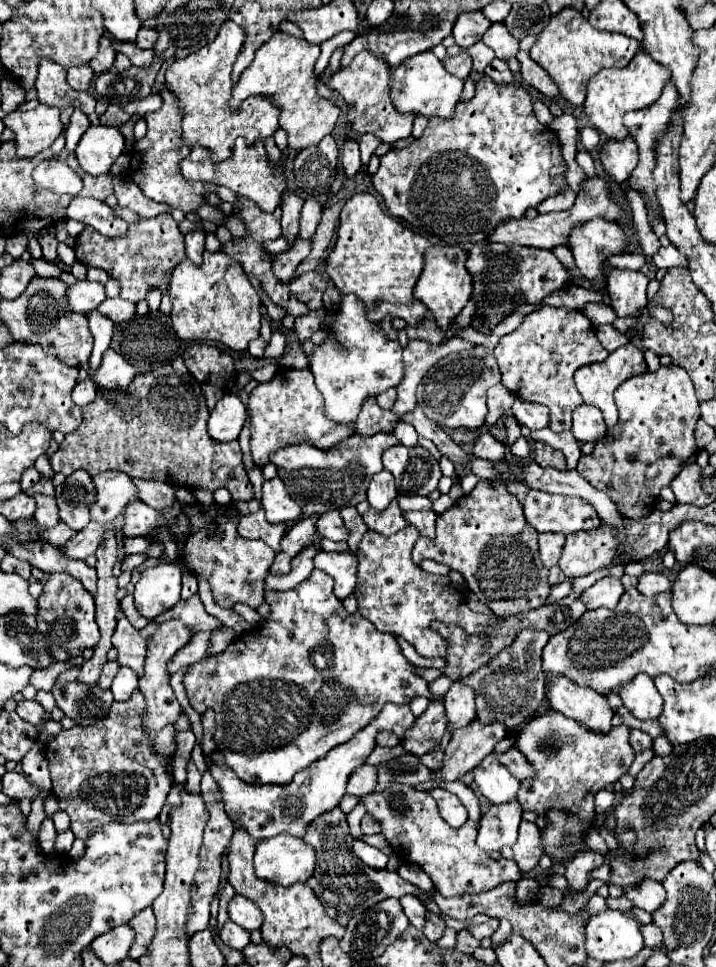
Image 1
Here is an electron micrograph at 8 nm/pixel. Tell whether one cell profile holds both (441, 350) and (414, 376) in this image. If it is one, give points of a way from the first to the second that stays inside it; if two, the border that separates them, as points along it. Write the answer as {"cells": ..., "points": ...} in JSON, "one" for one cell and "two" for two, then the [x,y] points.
{"cells":"one","points":[[425,362]]}

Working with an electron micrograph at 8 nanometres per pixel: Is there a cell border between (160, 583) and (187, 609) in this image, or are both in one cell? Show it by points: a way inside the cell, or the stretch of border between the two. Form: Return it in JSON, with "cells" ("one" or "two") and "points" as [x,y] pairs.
{"cells":"two","points":[[155,621],[156,618],[159,618],[162,614],[165,614],[168,610],[171,610],[181,600]]}

